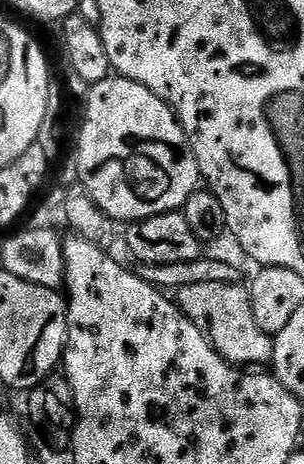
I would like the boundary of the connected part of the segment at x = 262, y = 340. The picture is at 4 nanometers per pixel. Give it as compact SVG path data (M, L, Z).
M189 285L182 288L183 299L178 302L179 310L203 330L204 335L215 345L216 351L232 365L263 365L275 353L272 336L263 334L253 321L249 309L249 295L239 285Z

